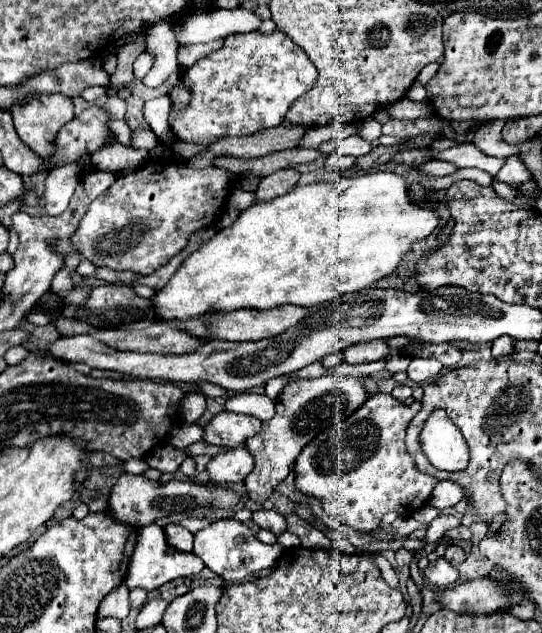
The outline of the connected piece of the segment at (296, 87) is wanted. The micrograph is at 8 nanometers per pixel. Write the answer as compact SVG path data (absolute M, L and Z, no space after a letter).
M285 32L233 34L219 52L199 60L181 78L191 90L191 104L181 114L169 114L173 134L183 142L211 144L223 136L247 136L283 122L291 102L317 80L317 70L305 50Z

